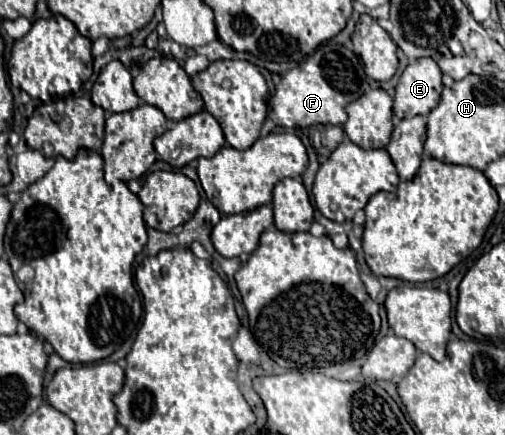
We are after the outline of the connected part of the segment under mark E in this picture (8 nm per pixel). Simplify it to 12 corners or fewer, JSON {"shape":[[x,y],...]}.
{"shape":[[433,58],[409,62],[395,88],[393,114],[429,114],[441,100]]}

